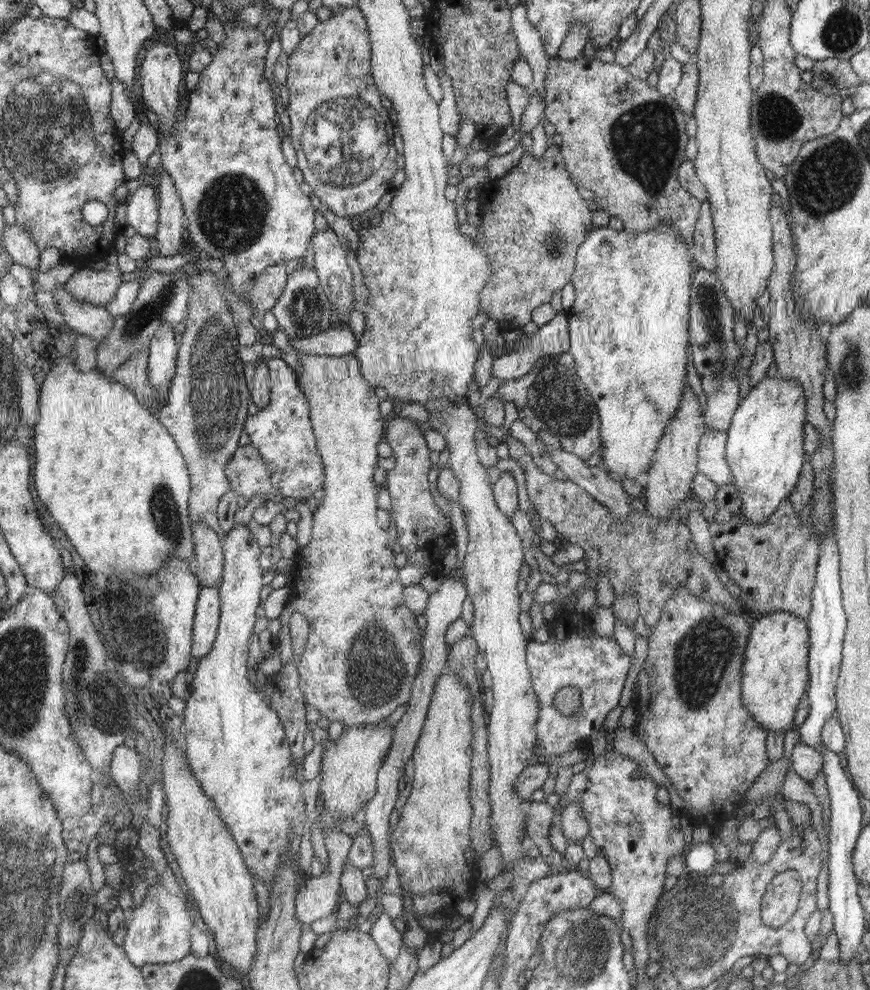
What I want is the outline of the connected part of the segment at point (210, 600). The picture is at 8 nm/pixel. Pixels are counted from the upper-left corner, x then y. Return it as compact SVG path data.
M202 588L199 594L198 608L195 616L195 644L193 654L200 661L214 649L214 638L218 628L218 612L222 612L222 603L218 596L218 588Z

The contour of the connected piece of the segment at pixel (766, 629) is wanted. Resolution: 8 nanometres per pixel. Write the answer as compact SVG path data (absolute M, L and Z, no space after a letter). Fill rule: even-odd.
M790 611L762 615L752 623L743 662L743 703L760 727L786 733L794 726L799 702L810 688L811 633L805 619Z

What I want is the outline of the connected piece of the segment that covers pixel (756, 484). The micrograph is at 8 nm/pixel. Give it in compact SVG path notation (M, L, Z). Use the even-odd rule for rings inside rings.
M766 375L739 402L727 430L726 458L742 499L740 514L746 521L766 523L794 492L804 466L806 424L807 398L796 379Z

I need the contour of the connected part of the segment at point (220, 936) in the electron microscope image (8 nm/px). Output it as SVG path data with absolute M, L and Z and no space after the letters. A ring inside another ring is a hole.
M164 738L164 761L162 767L164 793L168 802L168 831L170 850L176 856L180 874L186 881L192 896L200 910L199 920L203 927L209 932L214 932L216 949L220 960L230 964L238 972L251 972L252 964L255 964L259 956L258 938L258 902L256 902L256 892L252 877L248 872L248 865L244 864L243 853L239 849L238 843L232 837L231 830L227 823L220 817L220 811L216 803L212 801L200 785L196 775L188 767L184 748L178 746L176 740Z

